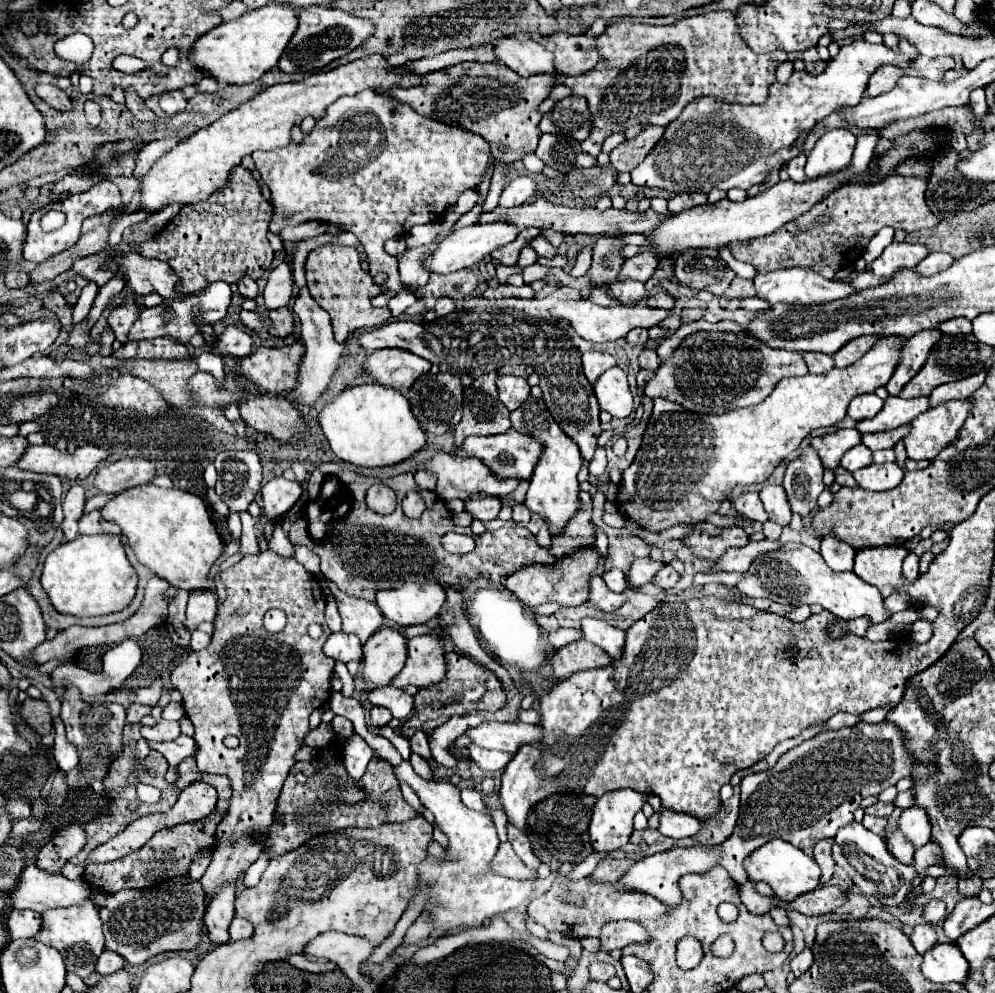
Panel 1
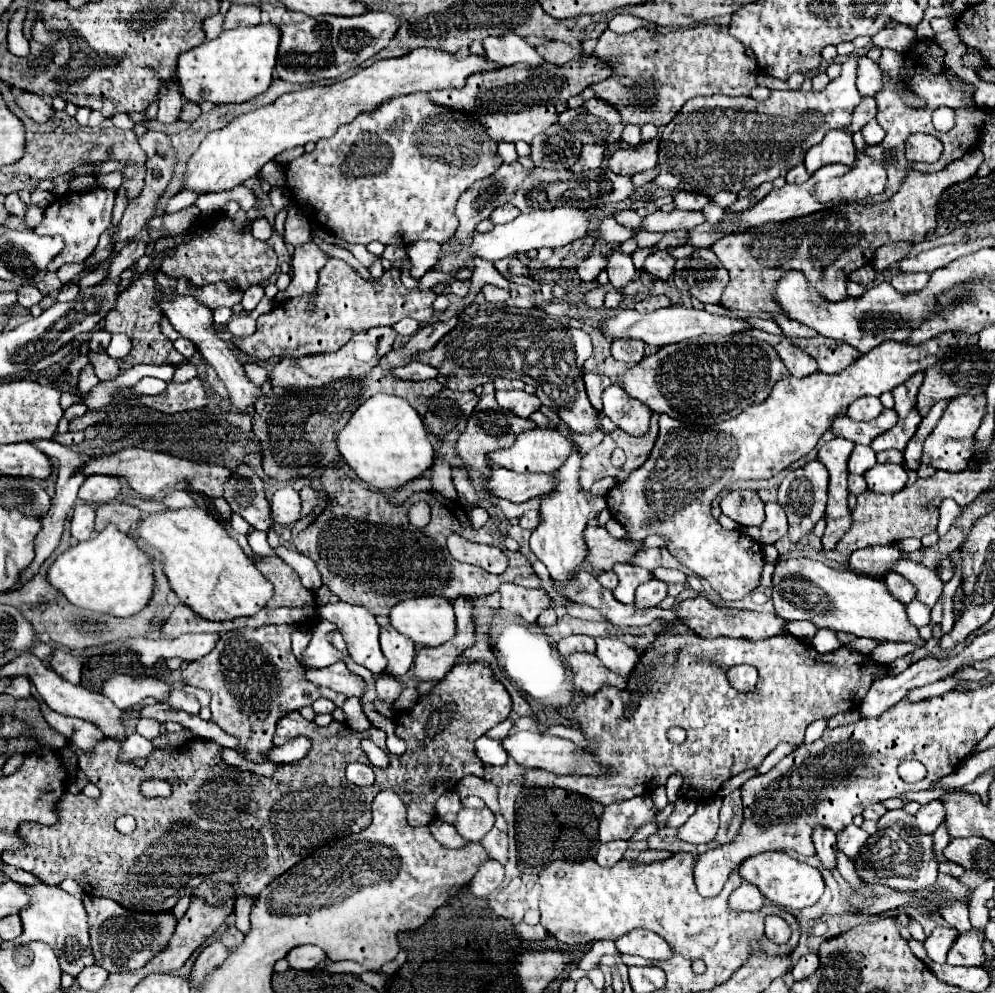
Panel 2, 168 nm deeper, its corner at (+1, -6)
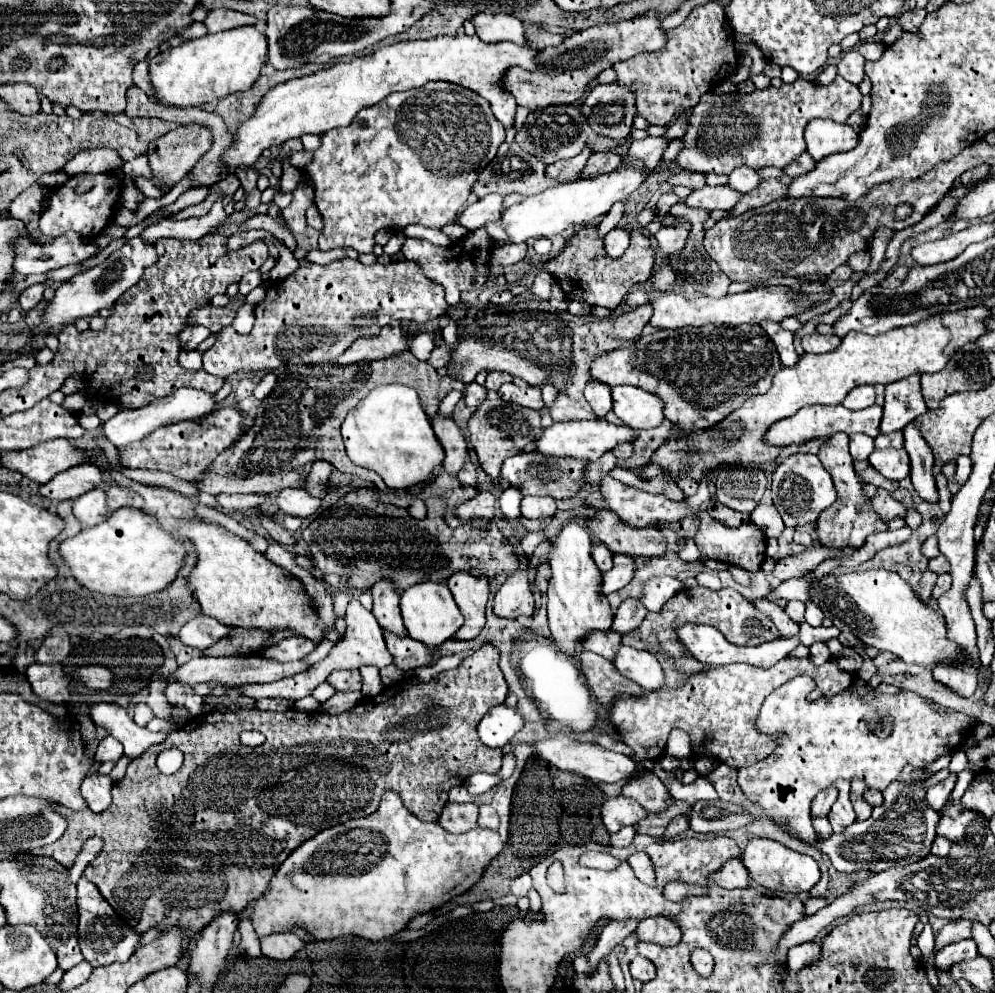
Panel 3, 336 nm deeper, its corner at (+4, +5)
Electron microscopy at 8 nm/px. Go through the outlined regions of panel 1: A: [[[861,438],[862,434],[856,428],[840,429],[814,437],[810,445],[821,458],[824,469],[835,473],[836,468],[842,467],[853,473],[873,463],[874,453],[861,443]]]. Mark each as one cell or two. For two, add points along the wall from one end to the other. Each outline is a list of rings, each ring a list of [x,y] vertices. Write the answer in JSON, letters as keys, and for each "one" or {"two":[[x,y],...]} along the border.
{"A":{"two":[[860,443],[851,447],[839,459],[840,466]]}}

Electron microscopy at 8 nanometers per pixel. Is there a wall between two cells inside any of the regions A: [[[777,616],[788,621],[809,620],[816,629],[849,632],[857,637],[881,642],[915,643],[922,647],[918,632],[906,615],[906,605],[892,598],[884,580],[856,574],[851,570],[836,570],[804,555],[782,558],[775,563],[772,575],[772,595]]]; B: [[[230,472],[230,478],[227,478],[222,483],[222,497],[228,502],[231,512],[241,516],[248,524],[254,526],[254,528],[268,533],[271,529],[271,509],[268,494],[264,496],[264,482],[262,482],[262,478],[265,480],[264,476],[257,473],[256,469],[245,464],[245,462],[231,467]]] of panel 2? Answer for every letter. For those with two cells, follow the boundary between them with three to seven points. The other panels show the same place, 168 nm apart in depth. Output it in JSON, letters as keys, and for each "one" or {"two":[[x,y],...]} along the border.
{"A":"one","B":"one"}

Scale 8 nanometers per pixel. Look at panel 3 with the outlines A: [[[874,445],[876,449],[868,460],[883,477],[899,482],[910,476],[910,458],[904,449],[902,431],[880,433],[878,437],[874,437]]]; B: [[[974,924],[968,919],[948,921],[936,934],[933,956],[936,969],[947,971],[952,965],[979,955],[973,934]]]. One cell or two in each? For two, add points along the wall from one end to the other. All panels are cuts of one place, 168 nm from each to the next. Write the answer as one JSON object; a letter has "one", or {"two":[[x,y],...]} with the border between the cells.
{"A":{"two":[[876,448],[888,446],[903,448]]},"B":{"two":[[973,938],[950,942],[935,953]]}}

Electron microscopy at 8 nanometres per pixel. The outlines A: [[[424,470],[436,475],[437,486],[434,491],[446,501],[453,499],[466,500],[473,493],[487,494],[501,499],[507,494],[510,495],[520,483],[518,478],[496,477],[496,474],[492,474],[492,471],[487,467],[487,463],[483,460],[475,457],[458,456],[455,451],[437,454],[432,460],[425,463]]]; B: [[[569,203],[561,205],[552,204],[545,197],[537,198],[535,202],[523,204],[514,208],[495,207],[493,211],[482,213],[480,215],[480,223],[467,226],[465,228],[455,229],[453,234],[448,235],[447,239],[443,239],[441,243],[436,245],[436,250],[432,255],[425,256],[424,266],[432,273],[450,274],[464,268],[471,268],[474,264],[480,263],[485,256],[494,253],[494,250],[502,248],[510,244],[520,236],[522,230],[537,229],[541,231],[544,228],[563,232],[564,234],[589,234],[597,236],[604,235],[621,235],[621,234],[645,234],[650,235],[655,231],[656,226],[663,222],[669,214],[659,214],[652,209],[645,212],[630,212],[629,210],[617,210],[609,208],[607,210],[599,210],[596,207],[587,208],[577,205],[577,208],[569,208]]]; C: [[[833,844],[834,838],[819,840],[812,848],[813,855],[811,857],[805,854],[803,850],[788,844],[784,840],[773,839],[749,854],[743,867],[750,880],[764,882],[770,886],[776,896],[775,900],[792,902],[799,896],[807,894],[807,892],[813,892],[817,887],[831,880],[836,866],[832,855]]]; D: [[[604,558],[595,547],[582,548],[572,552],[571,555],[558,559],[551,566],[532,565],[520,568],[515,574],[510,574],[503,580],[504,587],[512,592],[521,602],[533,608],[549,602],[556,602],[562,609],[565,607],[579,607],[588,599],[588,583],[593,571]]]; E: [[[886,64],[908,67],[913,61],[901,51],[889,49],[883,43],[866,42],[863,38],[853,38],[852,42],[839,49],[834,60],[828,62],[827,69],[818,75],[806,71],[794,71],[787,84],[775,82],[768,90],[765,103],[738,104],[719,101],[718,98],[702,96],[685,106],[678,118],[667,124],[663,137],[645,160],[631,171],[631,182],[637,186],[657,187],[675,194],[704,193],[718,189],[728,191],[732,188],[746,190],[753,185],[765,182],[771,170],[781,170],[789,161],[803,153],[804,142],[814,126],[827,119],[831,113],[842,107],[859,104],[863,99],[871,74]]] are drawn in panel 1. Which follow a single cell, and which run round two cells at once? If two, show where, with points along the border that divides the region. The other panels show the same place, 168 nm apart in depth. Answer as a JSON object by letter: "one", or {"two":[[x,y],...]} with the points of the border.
{"A":"one","B":{"two":[[480,223],[506,220],[521,230]]},"C":{"two":[[812,857],[821,871],[819,879],[821,885]]},"D":"one","E":"one"}

